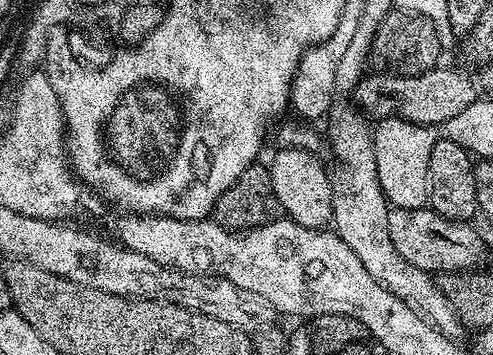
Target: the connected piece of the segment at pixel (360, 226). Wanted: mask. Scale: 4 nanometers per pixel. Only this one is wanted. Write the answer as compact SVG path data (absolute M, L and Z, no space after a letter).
M333 103L326 117L328 123L326 140L327 143L328 140L332 143L332 152L340 163L340 173L335 173L332 190L331 223L334 225L334 231L342 238L342 242L346 242L346 246L350 246L350 250L354 250L354 254L358 254L362 266L366 266L366 270L370 270L373 278L382 286L386 286L386 290L402 298L406 306L410 306L419 316L423 316L433 324L443 336L459 337L459 332L462 332L460 317L456 315L452 303L440 289L433 273L411 265L402 258L395 249L394 242L391 241L388 221L390 205L379 184L373 144L374 128L351 103L349 104Z

